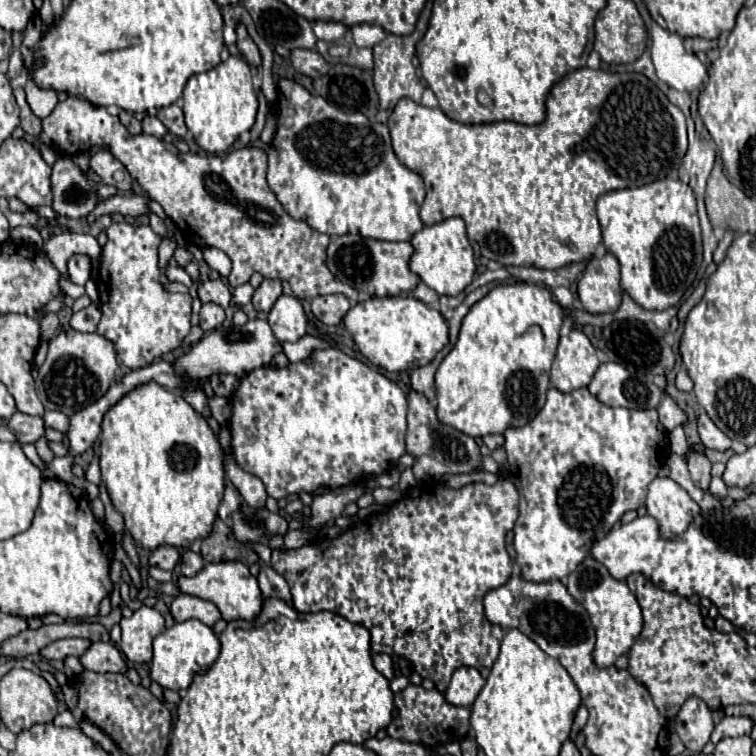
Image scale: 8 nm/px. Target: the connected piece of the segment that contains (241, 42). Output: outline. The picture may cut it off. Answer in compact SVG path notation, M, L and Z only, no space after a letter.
M238 24L236 34L238 34L238 42L236 42L236 44L238 44L240 52L244 54L244 60L246 60L250 66L260 68L260 66L262 66L262 56L260 56L260 50L258 50L258 46L254 44L254 40L248 36L246 26L244 26L244 24Z

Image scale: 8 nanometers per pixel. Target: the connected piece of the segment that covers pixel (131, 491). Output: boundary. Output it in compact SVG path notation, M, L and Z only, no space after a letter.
M154 380L136 386L122 396L102 420L100 468L114 508L124 516L126 530L144 548L182 546L190 548L196 538L206 538L216 520L224 494L224 456L212 428L180 394L160 388Z

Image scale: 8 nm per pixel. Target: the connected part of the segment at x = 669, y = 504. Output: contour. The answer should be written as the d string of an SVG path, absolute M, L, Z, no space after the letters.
M656 478L648 486L646 510L660 524L660 534L670 538L688 528L692 518L700 512L700 506L672 478Z

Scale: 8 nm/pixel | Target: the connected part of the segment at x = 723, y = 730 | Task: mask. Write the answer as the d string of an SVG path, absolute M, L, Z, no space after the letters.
M724 716L716 726L714 726L714 732L712 732L712 742L718 744L722 738L726 736L742 736L742 734L750 734L754 722L746 716Z

